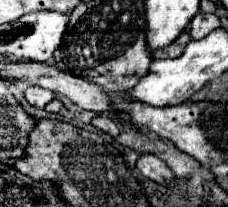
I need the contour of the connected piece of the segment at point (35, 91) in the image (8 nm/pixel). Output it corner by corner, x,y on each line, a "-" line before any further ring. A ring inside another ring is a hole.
29,87
25,91
25,99
27,99
27,103
43,109
51,99
55,99
55,93
49,89
41,89
41,87

